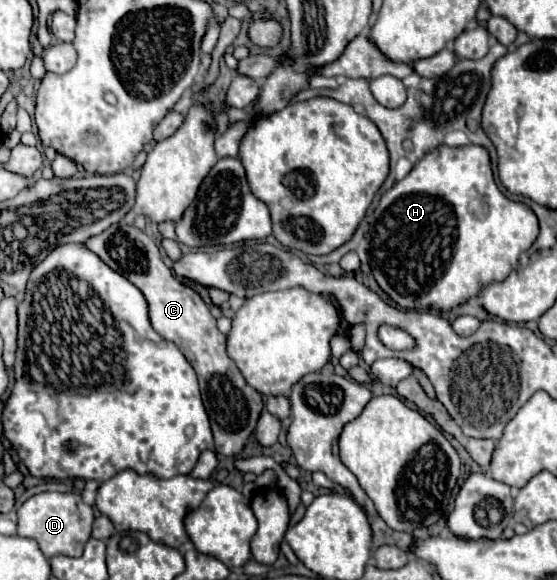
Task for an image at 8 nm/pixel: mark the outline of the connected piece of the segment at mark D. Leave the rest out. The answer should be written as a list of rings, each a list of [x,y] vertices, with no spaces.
[[[38,493],[22,503],[18,509],[18,535],[34,539],[42,553],[52,559],[54,555],[80,557],[86,541],[90,539],[94,513],[92,507],[74,493]]]

